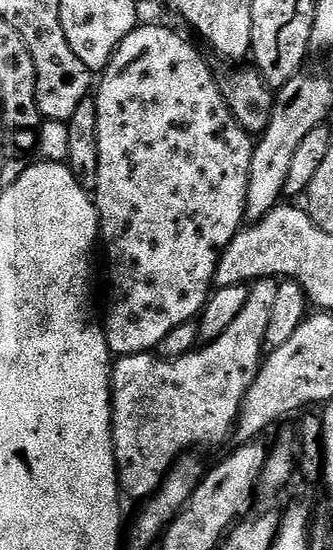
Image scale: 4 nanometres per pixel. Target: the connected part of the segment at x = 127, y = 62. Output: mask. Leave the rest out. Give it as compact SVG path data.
M140 24L115 49L115 55L101 71L100 80L93 97L97 108L97 184L93 191L95 207L99 213L99 232L101 246L107 249L107 266L111 269L111 303L107 306L107 319L101 325L107 334L107 343L112 355L145 354L154 351L177 328L186 322L193 322L203 312L207 299L213 293L213 283L217 264L229 248L229 244L237 237L245 226L245 200L249 192L249 164L253 160L255 142L252 135L242 130L231 114L227 101L223 98L220 79L215 78L213 71L207 67L205 59L191 42L186 42L179 34L166 30L163 26L146 26Z

